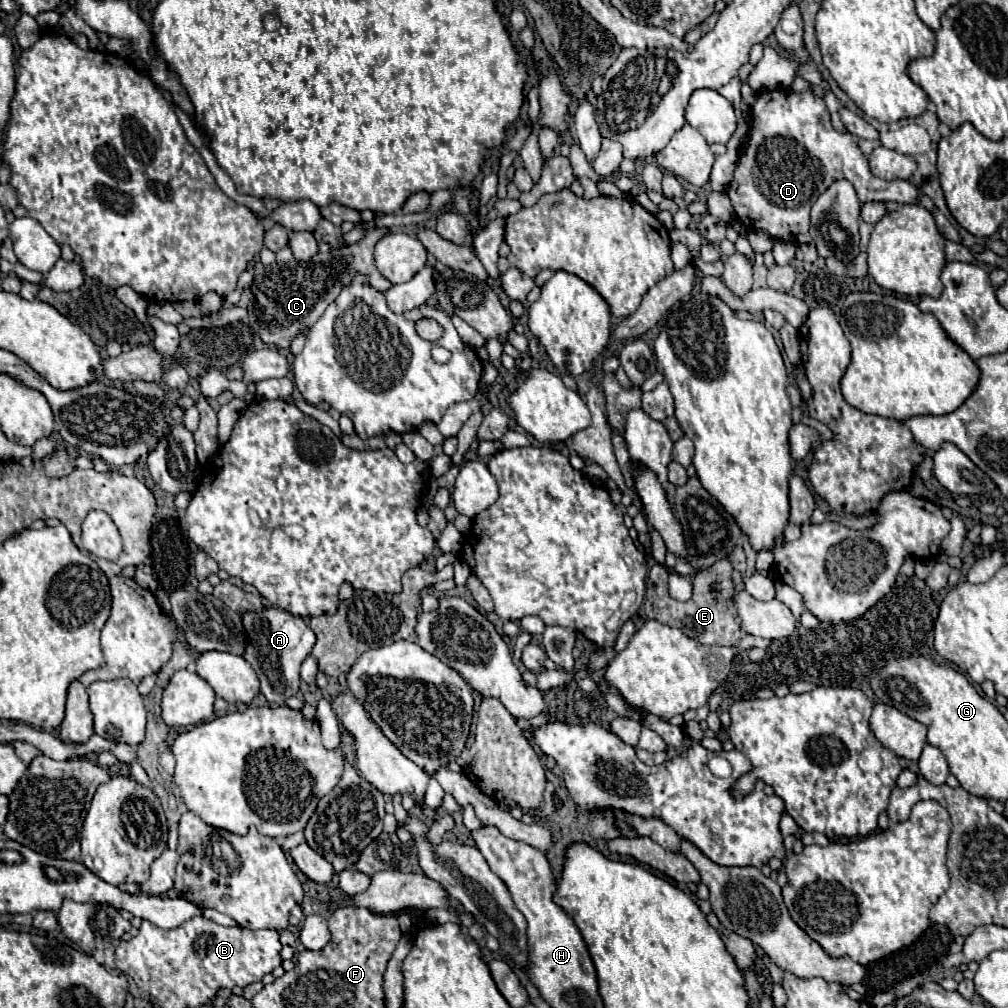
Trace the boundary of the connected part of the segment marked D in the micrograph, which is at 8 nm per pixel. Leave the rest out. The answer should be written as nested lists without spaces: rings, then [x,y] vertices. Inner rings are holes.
[[[773,90],[757,94],[751,106],[753,124],[749,136],[739,148],[739,160],[727,196],[741,224],[753,230],[765,230],[775,240],[785,240],[795,246],[809,244],[809,208],[815,200],[815,180],[849,178],[861,202],[899,202],[915,204],[921,198],[917,186],[907,180],[887,182],[871,174],[867,158],[859,150],[855,138],[837,132],[831,126],[831,116],[821,98],[813,98],[809,90],[793,92]]]

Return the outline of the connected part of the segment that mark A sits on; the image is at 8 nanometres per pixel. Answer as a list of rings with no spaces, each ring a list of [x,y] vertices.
[[[263,608],[261,612],[245,612],[243,626],[249,638],[243,658],[253,666],[261,682],[261,694],[267,698],[271,706],[285,706],[285,700],[299,692],[301,684],[299,668],[315,644],[315,634],[303,622],[303,618],[293,616],[281,608]]]

